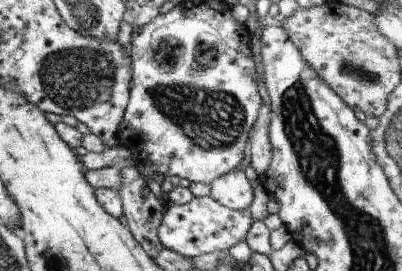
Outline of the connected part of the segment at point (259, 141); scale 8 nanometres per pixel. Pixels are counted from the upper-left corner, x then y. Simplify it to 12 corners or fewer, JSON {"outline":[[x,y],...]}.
{"outline":[[263,106],[249,144],[250,164],[262,179],[273,154],[270,106]]}

